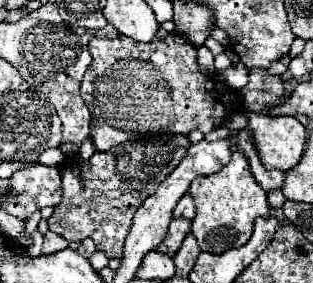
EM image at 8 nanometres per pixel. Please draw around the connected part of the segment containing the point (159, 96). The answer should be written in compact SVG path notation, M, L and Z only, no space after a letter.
M158 28L154 40L148 44L136 42L126 36L118 36L114 40L94 38L90 40L88 50L92 54L92 64L82 78L80 96L84 98L94 116L90 126L90 138L96 150L110 150L116 144L136 140L138 136L146 134L190 134L192 130L200 130L206 134L226 124L232 114L238 112L238 98L240 112L244 112L244 108L246 112L268 112L278 106L284 96L284 84L280 76L272 76L264 68L252 68L248 84L240 90L232 90L226 82L220 80L218 74L204 74L200 70L196 48L188 44L186 38L176 32L166 32L164 28Z

